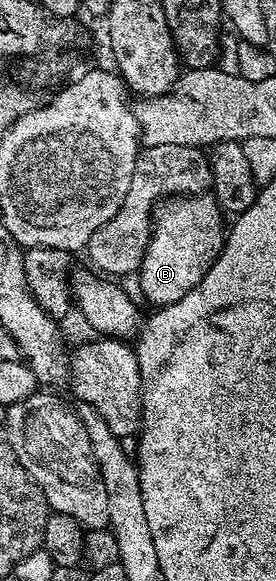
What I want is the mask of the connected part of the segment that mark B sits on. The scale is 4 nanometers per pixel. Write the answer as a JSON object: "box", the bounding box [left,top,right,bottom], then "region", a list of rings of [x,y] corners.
{"box":[140,194,226,306],"region":[[[189,194],[161,199],[152,210],[152,235],[140,262],[140,292],[152,303],[163,306],[178,302],[182,294],[190,294],[198,282],[214,266],[224,248],[226,220],[212,194]]]}

